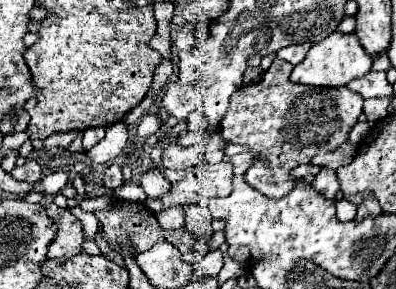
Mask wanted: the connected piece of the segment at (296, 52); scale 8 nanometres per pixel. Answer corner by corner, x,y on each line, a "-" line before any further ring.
302,42
302,44
298,44
298,46
286,46
286,48
278,50
276,56
282,58
282,60
286,60
286,62
290,62
292,66
296,66
296,64
300,64
300,62
304,60
304,56
306,56
308,50
310,50
310,42
308,42
308,44

